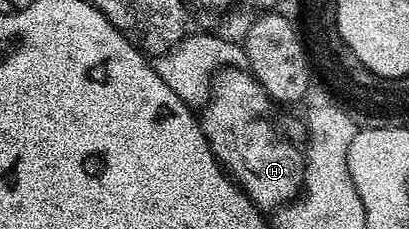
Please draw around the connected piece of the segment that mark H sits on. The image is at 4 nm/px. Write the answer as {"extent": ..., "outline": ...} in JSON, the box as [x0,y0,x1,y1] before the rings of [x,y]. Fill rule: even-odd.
{"extent":[200,67,306,213],"outline":[[[224,67],[215,75],[210,100],[200,111],[202,132],[215,159],[263,213],[273,213],[279,207],[285,207],[287,203],[297,200],[306,177],[306,160],[303,152],[279,134],[275,120],[272,117],[270,120],[270,106],[272,106],[270,96],[249,70],[241,67]]]}

